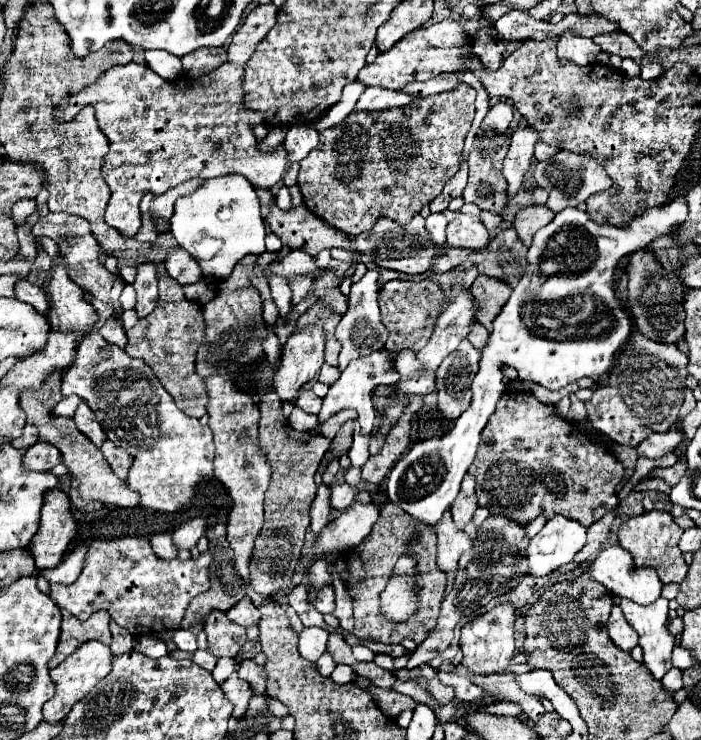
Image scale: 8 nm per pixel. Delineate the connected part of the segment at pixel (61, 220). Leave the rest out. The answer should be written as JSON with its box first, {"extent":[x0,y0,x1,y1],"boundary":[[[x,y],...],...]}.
{"extent":[33,213,123,313],"boundary":[[[47,213],[39,223],[33,225],[33,235],[35,237],[49,237],[53,239],[59,249],[61,249],[61,257],[65,259],[65,267],[67,267],[67,275],[69,279],[73,279],[75,285],[79,285],[79,275],[81,275],[81,283],[85,287],[85,291],[89,291],[95,299],[101,299],[105,303],[113,303],[115,311],[119,313],[119,295],[123,291],[123,281],[115,279],[99,261],[99,243],[95,241],[95,237],[91,235],[89,223],[77,215],[69,215],[69,213]]]}

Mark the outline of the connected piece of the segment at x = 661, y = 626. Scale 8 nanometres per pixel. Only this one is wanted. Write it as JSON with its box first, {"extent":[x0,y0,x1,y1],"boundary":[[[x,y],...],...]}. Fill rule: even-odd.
{"extent":[621,597,675,679],"boundary":[[[659,597],[651,605],[637,605],[633,601],[621,599],[621,609],[627,623],[639,633],[639,645],[643,649],[643,663],[649,667],[655,679],[671,669],[671,655],[675,647],[675,637],[669,631],[667,613],[669,601]]]}

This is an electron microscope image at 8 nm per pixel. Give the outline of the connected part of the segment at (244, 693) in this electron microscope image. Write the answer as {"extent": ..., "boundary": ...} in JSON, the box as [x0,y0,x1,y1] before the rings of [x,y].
{"extent":[221,673,253,719],"boundary":[[[231,673],[231,677],[221,685],[225,697],[233,703],[233,717],[241,719],[241,715],[245,715],[247,711],[247,703],[253,695],[253,691],[249,689],[249,683],[243,681],[237,673]]]}

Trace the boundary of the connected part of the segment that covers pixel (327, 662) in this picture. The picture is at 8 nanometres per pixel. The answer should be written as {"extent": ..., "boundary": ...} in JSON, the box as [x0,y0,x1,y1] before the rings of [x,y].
{"extent":[317,653,337,677],"boundary":[[[323,653],[323,655],[319,657],[319,661],[317,661],[317,669],[319,669],[319,673],[321,673],[323,677],[329,677],[335,667],[337,667],[337,663],[335,663],[335,659],[333,659],[329,653]]]}

